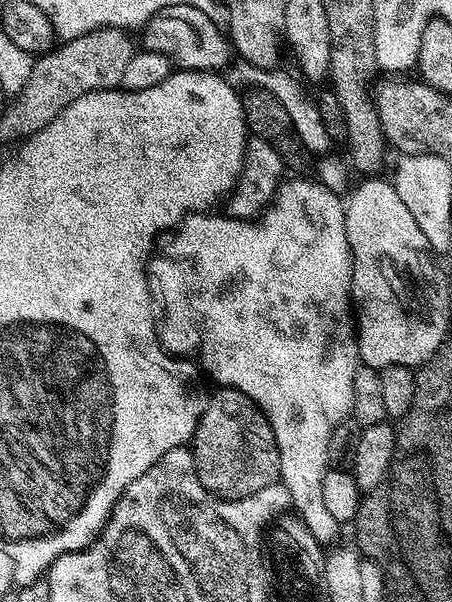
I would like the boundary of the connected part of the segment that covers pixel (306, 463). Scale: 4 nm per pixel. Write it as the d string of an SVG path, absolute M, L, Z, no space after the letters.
M313 178L313 180L286 179L277 189L269 207L264 209L257 219L239 220L233 219L228 214L213 215L203 212L186 215L175 232L178 252L176 252L176 255L188 261L195 276L195 271L197 271L197 276L201 279L199 323L205 341L199 348L199 355L201 354L201 360L199 359L200 371L204 375L206 372L214 380L214 385L239 390L243 394L247 394L247 398L251 398L257 403L261 413L267 418L267 422L275 434L275 442L279 446L280 483L284 484L289 492L289 503L292 511L301 517L301 520L307 526L307 530L311 530L311 534L315 534L315 538L322 546L332 545L334 543L332 540L336 538L337 531L339 531L339 525L335 518L331 518L331 513L327 511L327 506L323 502L323 478L330 467L327 458L327 445L331 438L331 430L335 430L335 426L339 426L339 422L346 420L352 413L355 370L359 366L355 316L351 311L353 255L349 249L349 229L345 219L345 206L342 197L337 196L331 190L327 190L327 186L323 186L320 179L317 178Z

